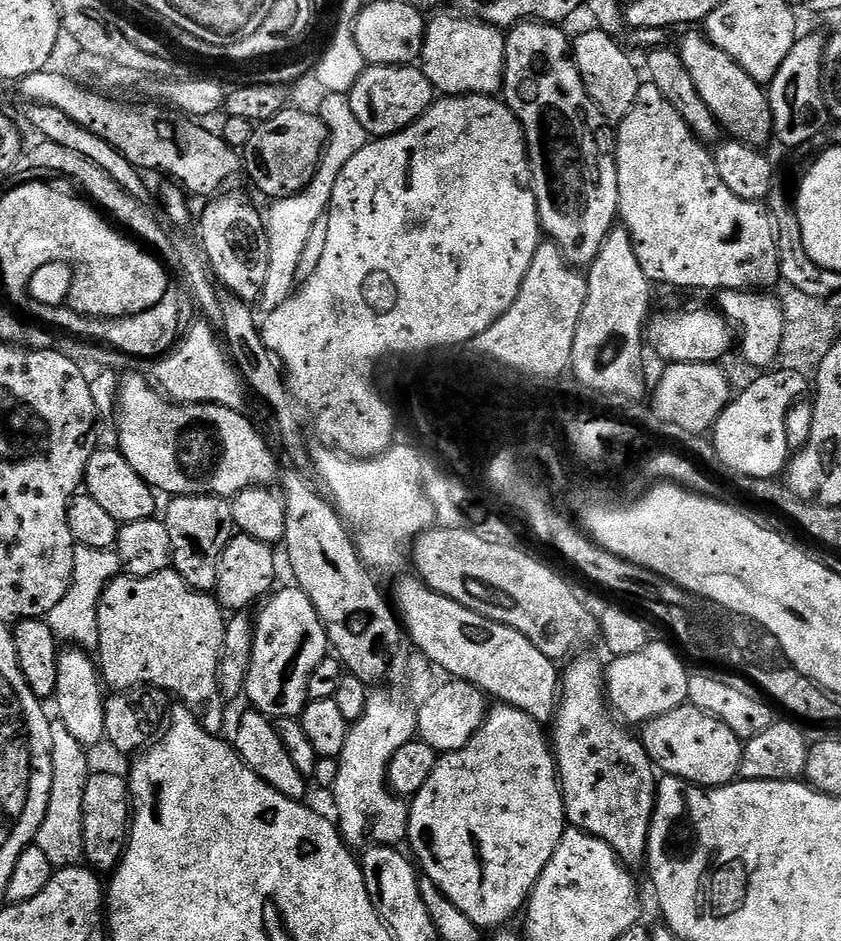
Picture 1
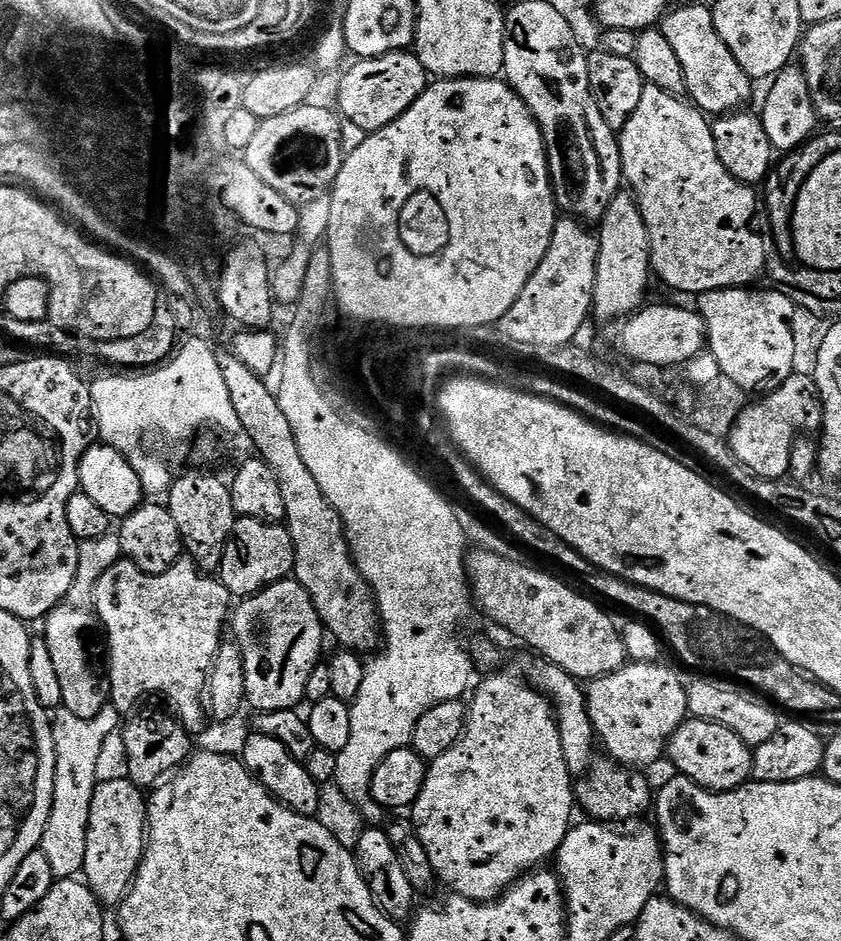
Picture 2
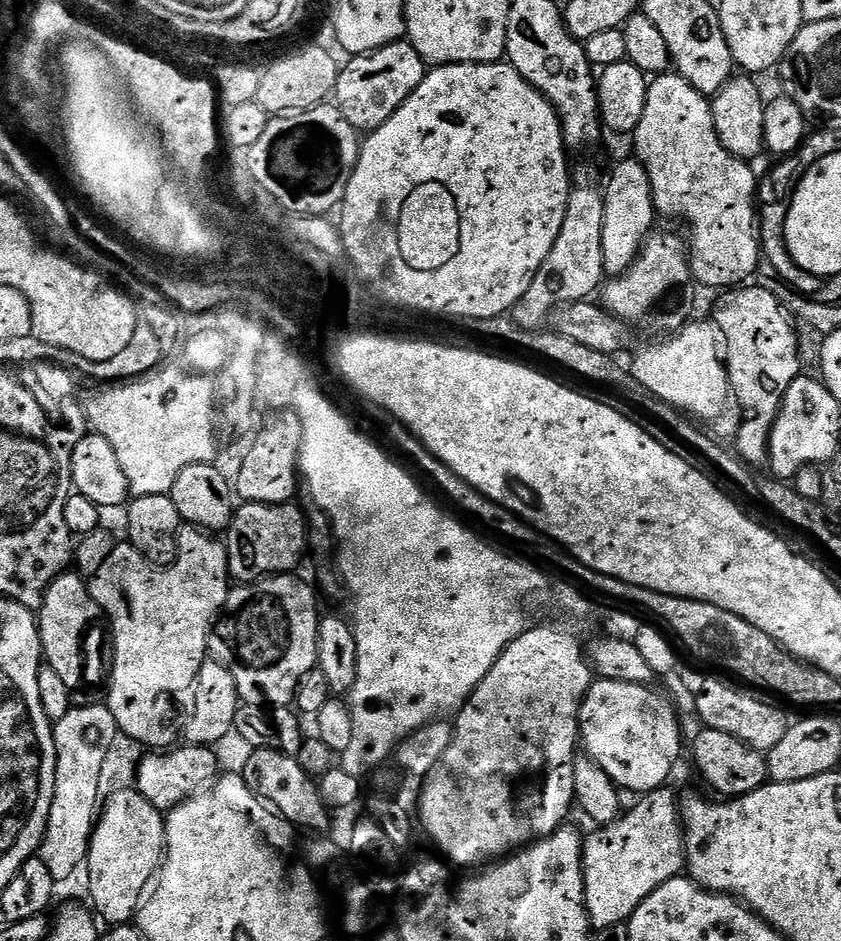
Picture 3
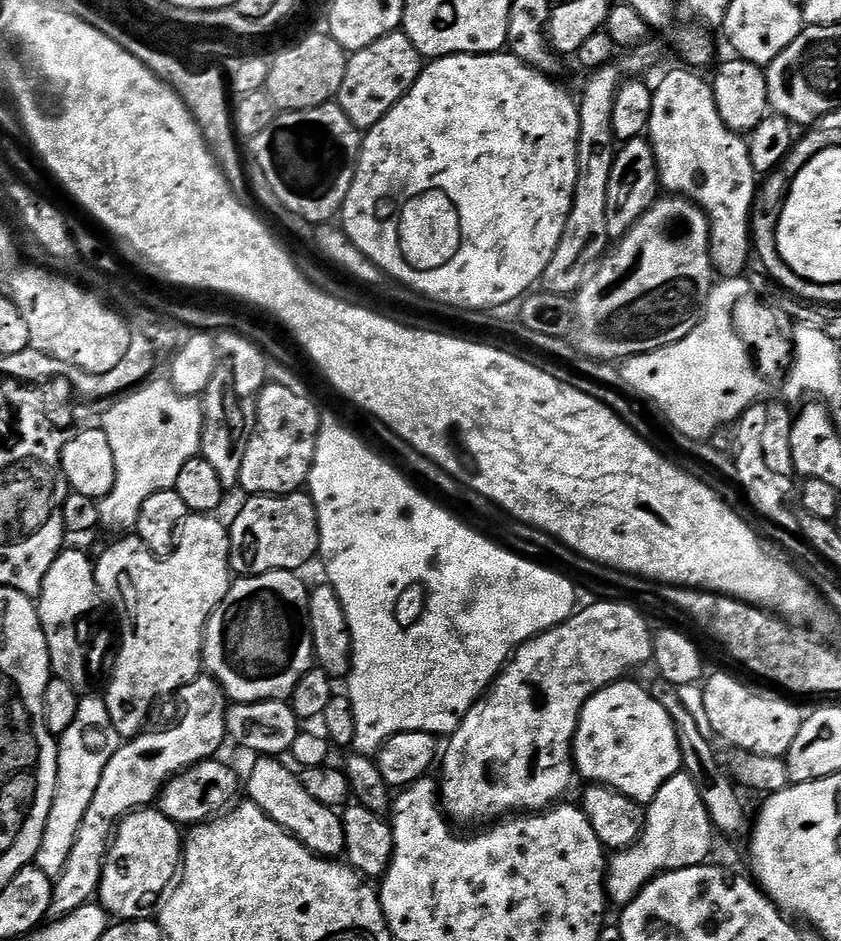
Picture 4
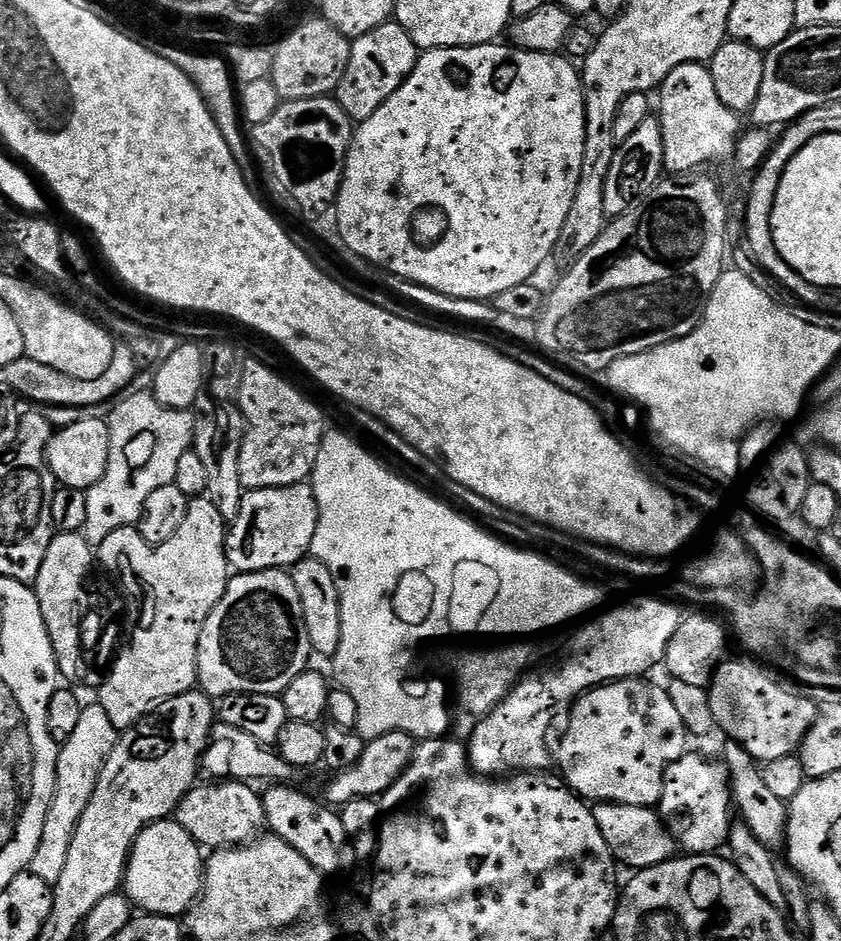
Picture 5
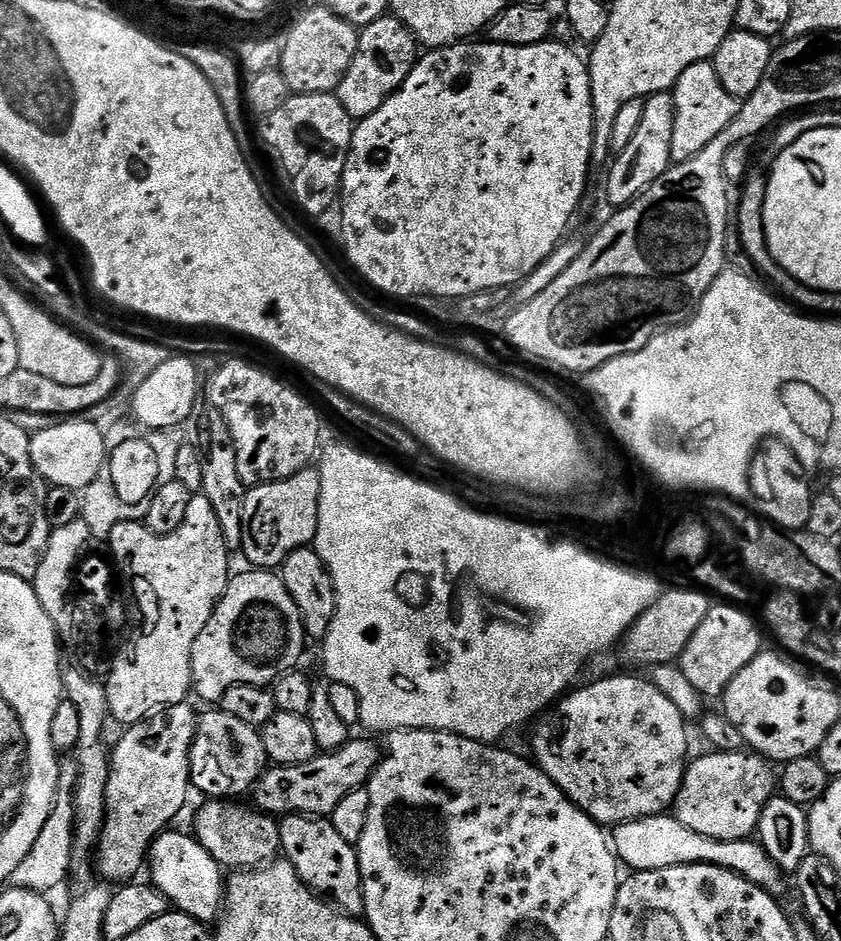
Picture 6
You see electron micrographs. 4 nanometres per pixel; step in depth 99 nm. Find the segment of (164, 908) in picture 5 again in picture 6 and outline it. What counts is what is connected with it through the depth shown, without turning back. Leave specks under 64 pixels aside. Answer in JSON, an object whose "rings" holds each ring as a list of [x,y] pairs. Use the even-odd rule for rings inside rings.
{"rings":[[[165,830],[157,836],[152,847],[148,850],[146,857],[147,871],[152,871],[150,883],[153,888],[160,891],[168,900],[169,905],[177,912],[184,912],[190,918],[201,922],[212,922],[219,917],[224,902],[224,893],[226,891],[226,880],[222,873],[222,865],[201,846],[195,838],[195,835],[184,832],[172,832]]]}

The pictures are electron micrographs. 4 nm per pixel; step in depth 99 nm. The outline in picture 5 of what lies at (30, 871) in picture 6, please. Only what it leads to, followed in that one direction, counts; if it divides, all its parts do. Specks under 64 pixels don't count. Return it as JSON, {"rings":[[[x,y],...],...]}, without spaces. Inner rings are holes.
{"rings":[[[99,702],[84,704],[82,718],[78,718],[78,726],[74,734],[65,744],[59,745],[56,754],[56,789],[50,802],[50,810],[46,814],[46,826],[42,830],[42,842],[38,842],[38,850],[32,859],[30,869],[42,882],[56,885],[58,878],[66,867],[66,857],[70,850],[70,842],[74,838],[74,830],[78,830],[78,822],[82,822],[82,813],[90,806],[90,798],[94,798],[94,786],[98,786],[98,778],[102,774],[102,766],[106,766],[106,758],[119,742],[121,733],[110,722],[106,710],[102,710]]]}

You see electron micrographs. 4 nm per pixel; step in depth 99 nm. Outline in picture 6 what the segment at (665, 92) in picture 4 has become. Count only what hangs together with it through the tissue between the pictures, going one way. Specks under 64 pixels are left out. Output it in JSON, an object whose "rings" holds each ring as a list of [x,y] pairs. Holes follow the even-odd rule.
{"rings":[[[703,60],[690,66],[678,78],[675,88],[670,93],[674,102],[674,142],[672,143],[672,158],[675,163],[681,164],[694,158],[722,130],[732,125],[738,111],[738,101],[722,86],[716,73],[715,63]]]}

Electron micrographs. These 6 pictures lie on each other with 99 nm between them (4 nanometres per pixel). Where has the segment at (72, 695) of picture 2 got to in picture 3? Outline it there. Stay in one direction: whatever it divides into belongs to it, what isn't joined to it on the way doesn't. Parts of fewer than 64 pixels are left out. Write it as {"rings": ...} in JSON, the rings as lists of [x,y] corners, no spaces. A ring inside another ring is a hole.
{"rings":[[[75,570],[63,572],[46,590],[44,604],[38,610],[42,660],[70,689],[79,689],[84,680],[84,631],[101,616],[98,602],[94,602],[85,577]]]}

